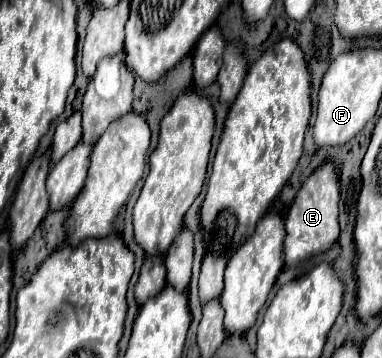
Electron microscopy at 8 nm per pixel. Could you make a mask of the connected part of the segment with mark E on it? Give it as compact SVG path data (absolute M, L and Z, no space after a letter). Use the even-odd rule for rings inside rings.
M332 161L320 165L300 187L296 199L286 217L286 239L284 239L284 261L286 265L296 265L298 261L326 251L340 233L338 227L338 201L340 201L340 187L338 175Z

